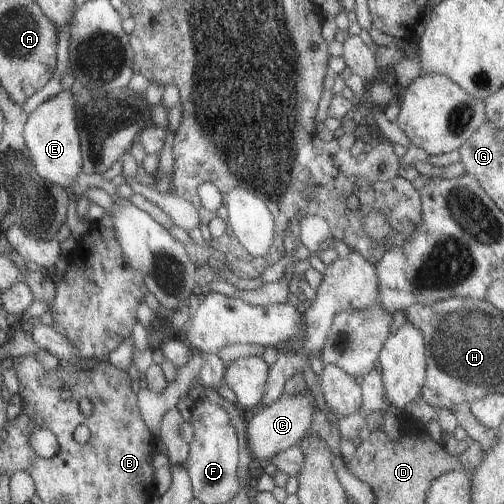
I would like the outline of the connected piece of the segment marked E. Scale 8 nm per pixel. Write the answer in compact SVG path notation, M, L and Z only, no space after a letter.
M75 88L61 90L59 94L41 102L33 112L27 115L22 130L23 142L30 154L33 170L43 180L63 188L71 187L75 182L75 176L81 173L81 155L75 124L74 90Z

